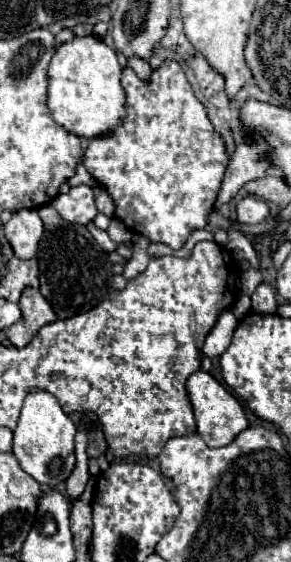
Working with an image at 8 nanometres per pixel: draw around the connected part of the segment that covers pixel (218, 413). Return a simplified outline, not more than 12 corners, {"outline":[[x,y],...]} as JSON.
{"outline":[[210,373],[188,377],[196,429],[222,447],[248,427],[244,409]]}

